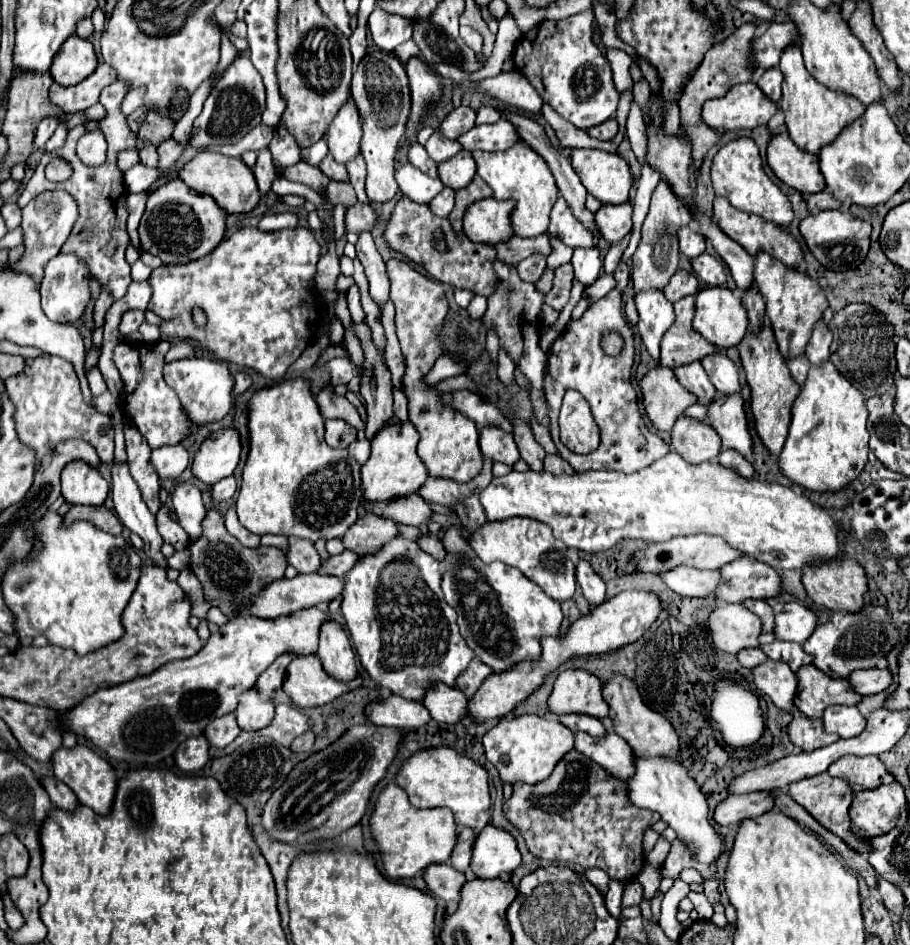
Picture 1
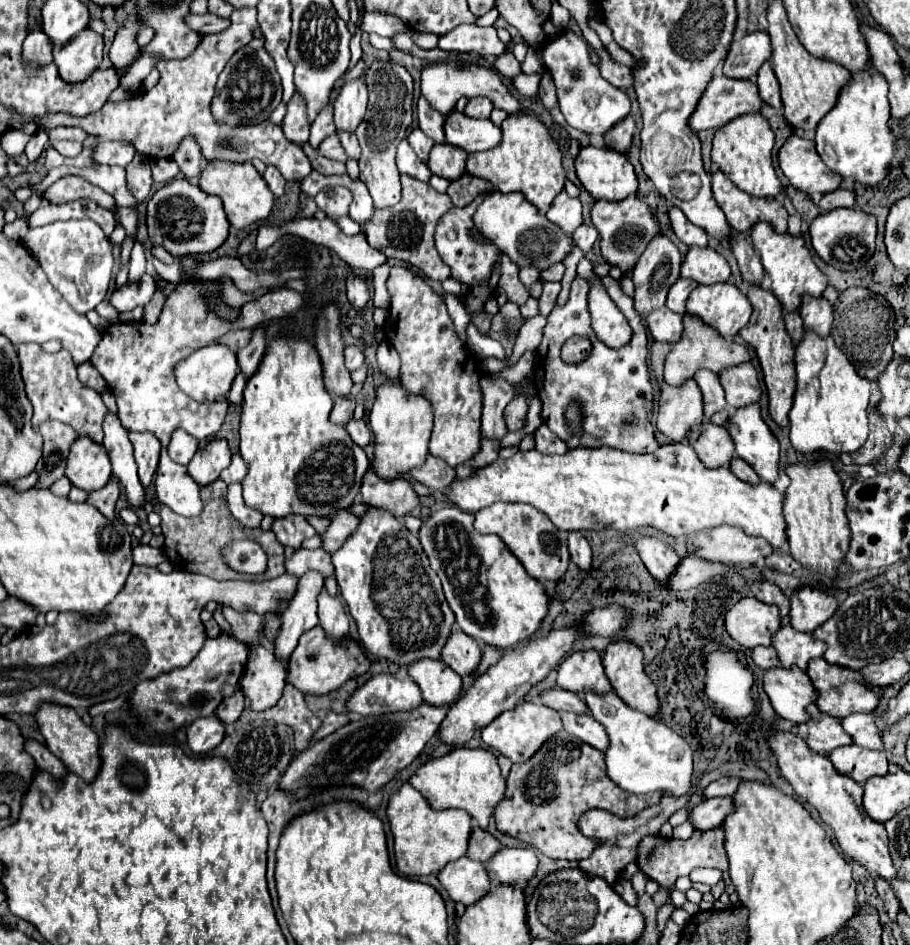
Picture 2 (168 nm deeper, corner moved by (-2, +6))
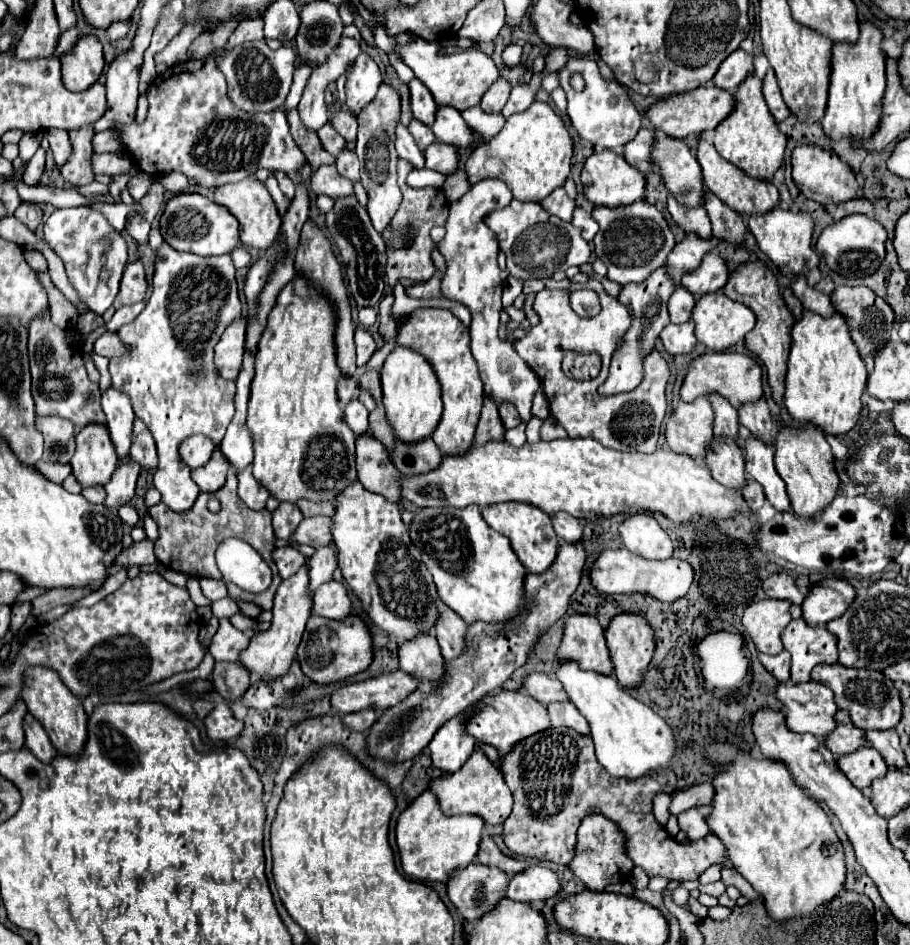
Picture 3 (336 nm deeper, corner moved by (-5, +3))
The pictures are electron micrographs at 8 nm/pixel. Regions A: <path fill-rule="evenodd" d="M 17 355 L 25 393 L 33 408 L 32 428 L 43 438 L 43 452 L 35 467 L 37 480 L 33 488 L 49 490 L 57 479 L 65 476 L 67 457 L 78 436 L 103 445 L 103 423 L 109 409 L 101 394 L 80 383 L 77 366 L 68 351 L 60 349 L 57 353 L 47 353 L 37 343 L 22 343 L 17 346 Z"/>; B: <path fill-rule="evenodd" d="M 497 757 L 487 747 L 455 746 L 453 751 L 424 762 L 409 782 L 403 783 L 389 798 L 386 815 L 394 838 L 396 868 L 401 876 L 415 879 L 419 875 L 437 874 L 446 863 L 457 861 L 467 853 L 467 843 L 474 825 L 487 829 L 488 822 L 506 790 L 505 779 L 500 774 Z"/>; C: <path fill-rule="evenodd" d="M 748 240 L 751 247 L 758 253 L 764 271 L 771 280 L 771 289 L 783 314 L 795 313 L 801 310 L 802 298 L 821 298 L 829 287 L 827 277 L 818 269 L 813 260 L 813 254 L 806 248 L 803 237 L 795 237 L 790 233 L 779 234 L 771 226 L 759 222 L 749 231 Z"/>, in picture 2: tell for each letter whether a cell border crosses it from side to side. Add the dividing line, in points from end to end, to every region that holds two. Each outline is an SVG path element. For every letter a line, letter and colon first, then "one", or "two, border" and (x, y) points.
A: two, border (37, 430), (46, 420), (54, 419), (65, 422), (78, 435)
B: two, border (409, 781), (433, 808), (461, 808), (474, 824)
C: one

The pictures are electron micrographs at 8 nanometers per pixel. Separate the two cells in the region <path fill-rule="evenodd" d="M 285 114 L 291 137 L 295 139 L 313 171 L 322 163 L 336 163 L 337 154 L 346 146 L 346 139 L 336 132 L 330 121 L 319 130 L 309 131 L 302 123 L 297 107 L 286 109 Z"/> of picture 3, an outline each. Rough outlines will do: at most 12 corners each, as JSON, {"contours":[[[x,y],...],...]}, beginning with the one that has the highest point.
{"contours":[[[298,108],[286,109],[291,137],[313,169],[336,163],[316,131],[301,121]],[[330,121],[316,130],[323,149],[334,157],[346,146],[346,139]]]}

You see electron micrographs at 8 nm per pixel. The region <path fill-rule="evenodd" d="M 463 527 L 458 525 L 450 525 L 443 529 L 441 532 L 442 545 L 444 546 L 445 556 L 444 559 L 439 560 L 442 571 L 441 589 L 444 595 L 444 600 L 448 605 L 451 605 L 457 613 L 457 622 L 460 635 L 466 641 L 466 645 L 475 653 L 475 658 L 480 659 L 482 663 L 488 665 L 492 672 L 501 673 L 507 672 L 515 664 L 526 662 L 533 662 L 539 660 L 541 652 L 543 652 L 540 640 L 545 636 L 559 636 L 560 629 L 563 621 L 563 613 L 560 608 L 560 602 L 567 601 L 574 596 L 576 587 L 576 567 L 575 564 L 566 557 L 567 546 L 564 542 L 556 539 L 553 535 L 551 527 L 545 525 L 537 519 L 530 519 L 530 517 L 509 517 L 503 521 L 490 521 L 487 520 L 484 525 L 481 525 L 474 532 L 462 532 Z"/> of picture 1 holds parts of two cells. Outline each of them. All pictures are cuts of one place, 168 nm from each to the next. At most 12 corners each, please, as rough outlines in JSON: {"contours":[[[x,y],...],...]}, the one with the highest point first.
{"contours":[[[530,517],[468,538],[485,564],[517,567],[555,601],[578,586],[566,544]],[[441,532],[441,589],[492,672],[539,660],[560,602]]]}

